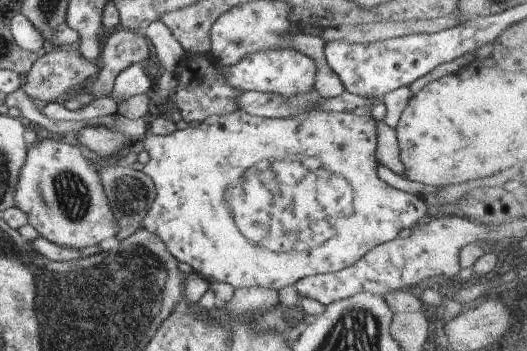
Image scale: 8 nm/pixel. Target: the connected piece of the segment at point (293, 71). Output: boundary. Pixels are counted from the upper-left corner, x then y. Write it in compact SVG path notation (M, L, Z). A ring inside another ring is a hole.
M274 49L252 53L233 65L225 66L223 79L233 90L260 91L266 95L276 95L278 99L291 99L291 96L312 89L316 66L312 60L296 49Z

